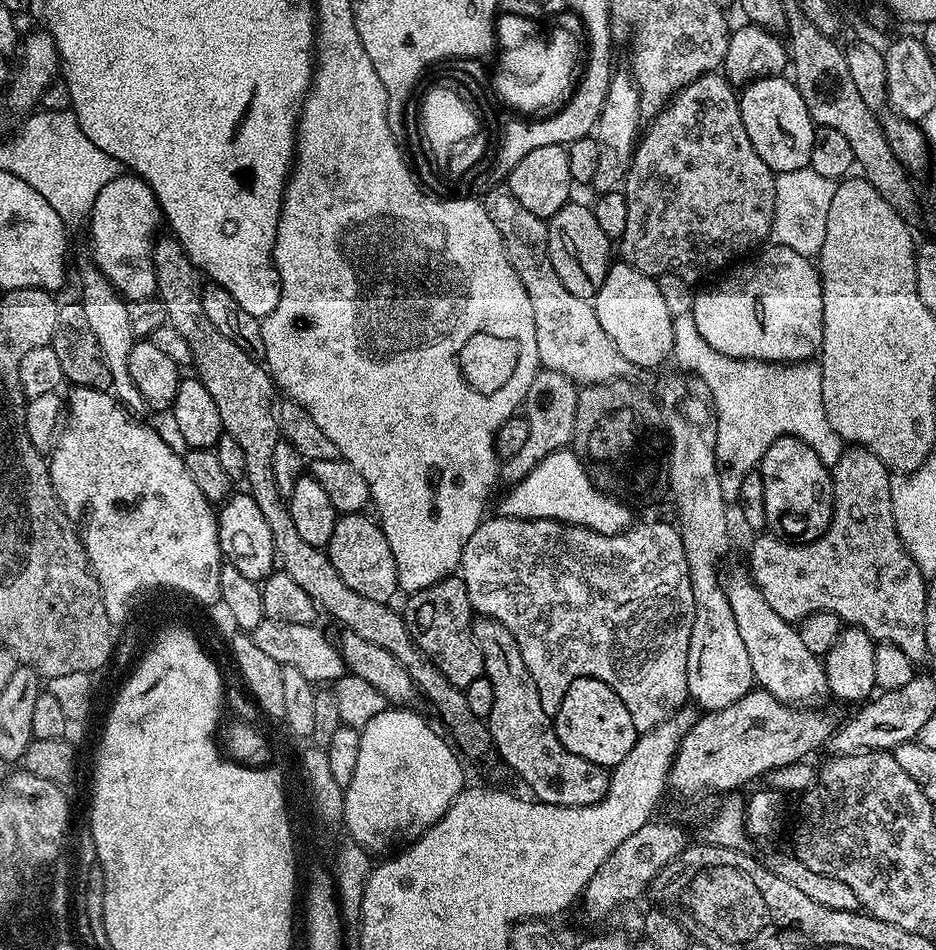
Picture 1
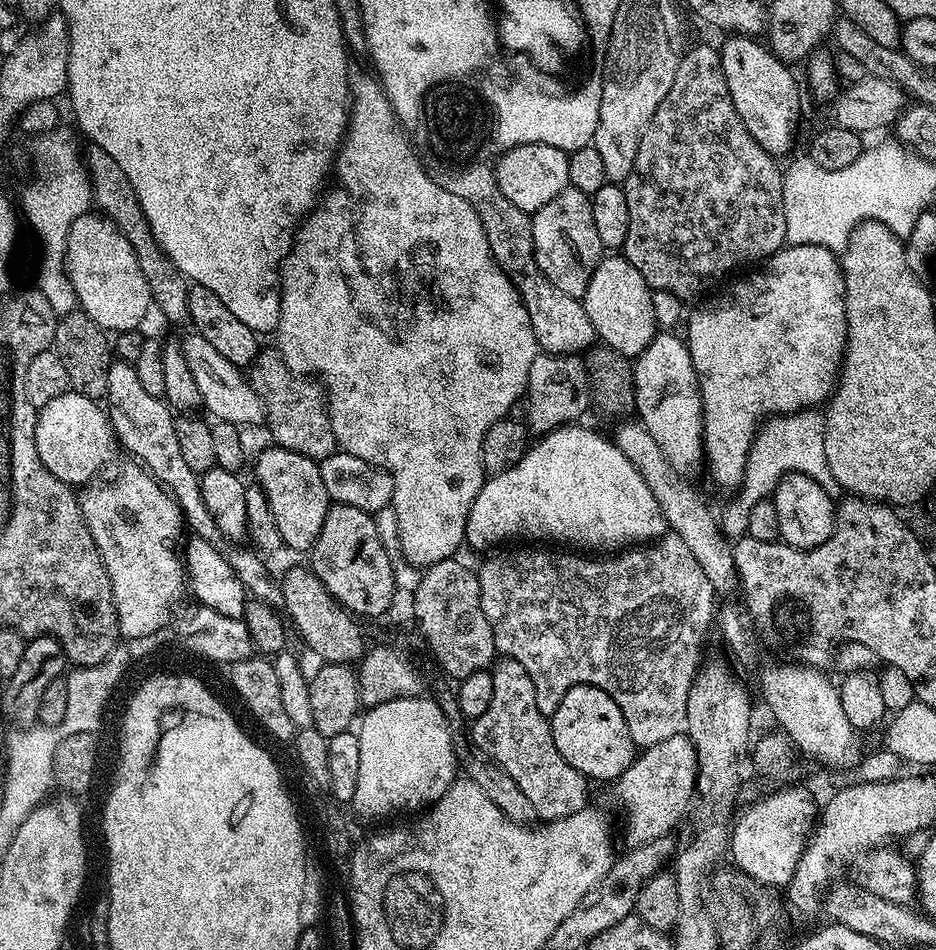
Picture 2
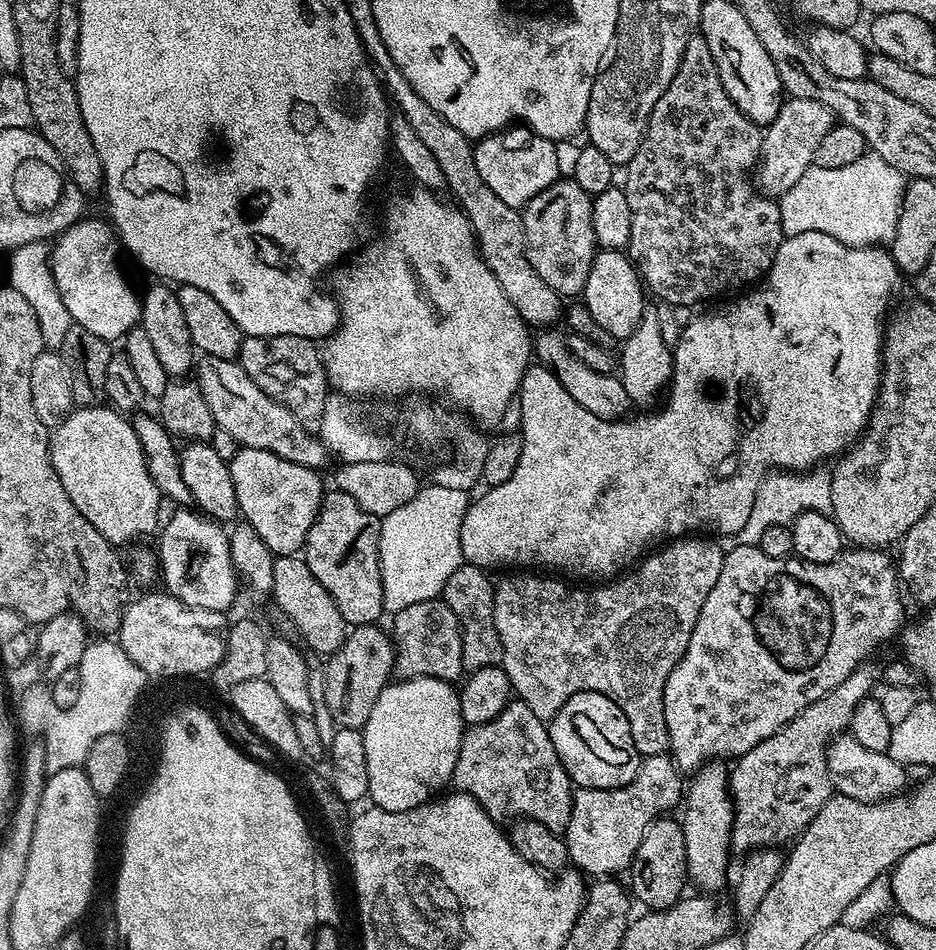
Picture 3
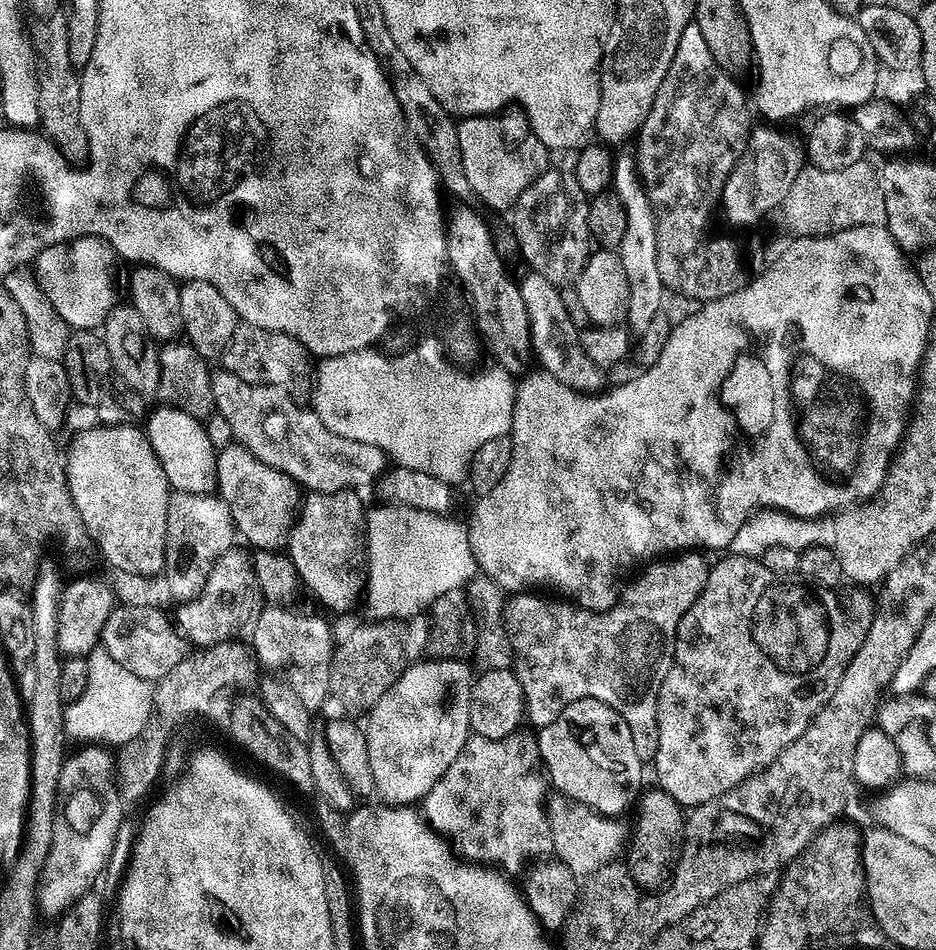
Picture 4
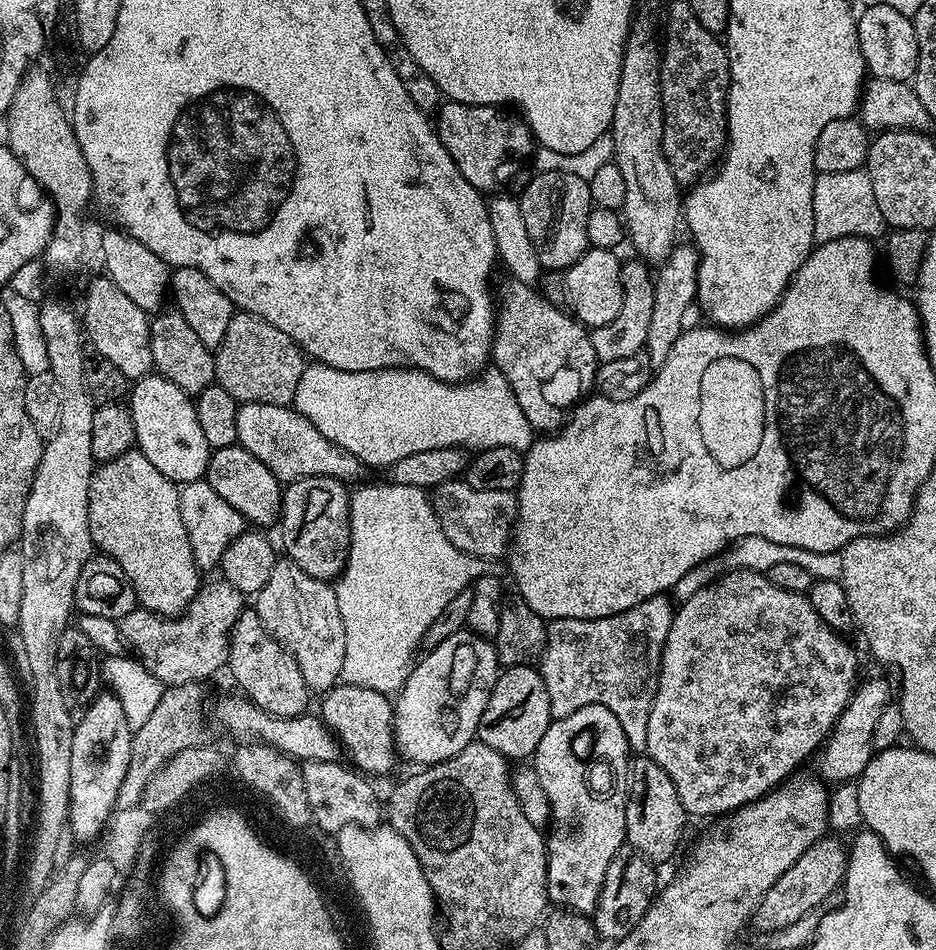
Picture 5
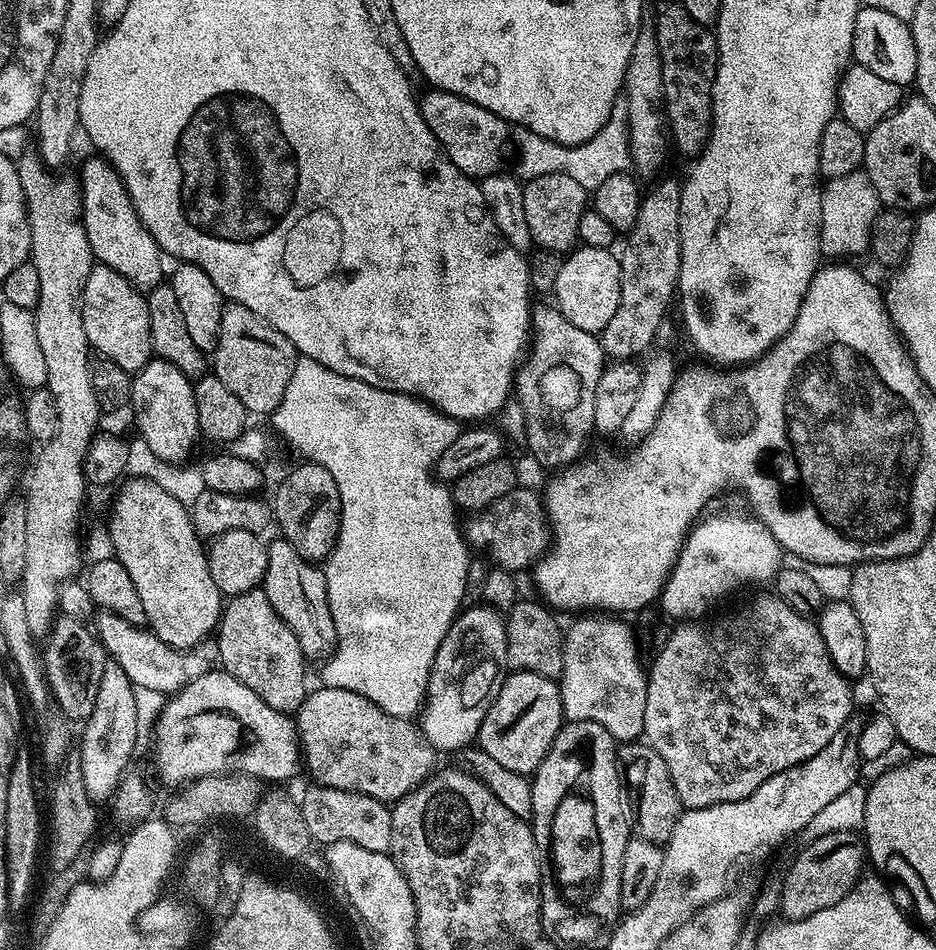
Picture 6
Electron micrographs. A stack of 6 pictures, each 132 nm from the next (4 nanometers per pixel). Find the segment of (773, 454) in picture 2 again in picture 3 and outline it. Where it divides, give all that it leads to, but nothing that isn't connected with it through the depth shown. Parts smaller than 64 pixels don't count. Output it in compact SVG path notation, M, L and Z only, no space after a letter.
M776 470L765 476L758 486L758 494L754 498L754 506L750 506L750 518L746 518L746 526L738 530L734 537L736 544L759 545L762 533L770 530L770 526L788 526L803 512L831 513L832 481L827 471L808 470L803 474L787 470Z

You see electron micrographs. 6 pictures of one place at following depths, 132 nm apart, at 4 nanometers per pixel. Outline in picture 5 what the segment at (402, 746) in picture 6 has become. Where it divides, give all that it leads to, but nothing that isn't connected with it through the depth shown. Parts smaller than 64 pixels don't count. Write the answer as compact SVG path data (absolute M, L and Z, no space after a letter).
M343 682L323 693L321 700L324 701L320 704L318 715L328 731L336 737L346 756L349 756L347 759L369 777L386 775L398 761L396 736L392 732L393 701L378 690Z

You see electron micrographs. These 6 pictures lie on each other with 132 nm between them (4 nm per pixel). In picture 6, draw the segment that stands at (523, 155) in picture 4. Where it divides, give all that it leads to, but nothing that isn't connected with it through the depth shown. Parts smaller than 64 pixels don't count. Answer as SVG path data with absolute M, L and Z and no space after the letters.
M429 87L427 91L418 100L422 122L430 126L430 134L434 134L434 138L443 146L450 162L454 162L458 170L473 178L493 175L504 156L504 144L506 148L510 140L508 121L458 94L450 94L434 87Z

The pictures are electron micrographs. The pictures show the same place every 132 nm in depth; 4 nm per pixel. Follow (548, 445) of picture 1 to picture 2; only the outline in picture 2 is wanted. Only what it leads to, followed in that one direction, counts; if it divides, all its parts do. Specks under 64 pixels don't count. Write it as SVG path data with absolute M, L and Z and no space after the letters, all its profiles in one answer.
M540 352L534 362L530 362L528 375L526 423L529 429L533 433L543 434L579 421L579 416L590 408L591 394L592 383L588 377L588 367L579 355L552 356L548 352Z

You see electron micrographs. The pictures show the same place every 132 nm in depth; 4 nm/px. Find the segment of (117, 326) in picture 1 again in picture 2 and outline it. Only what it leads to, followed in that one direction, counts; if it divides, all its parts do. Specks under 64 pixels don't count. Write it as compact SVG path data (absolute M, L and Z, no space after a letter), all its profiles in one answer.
M113 359L108 371L106 411L108 421L112 423L112 428L116 432L119 447L123 451L125 448L136 459L133 461L139 462L144 471L149 472L180 503L187 531L192 536L210 542L210 546L214 546L214 550L218 550L218 554L222 554L222 558L230 562L230 568L234 570L234 574L238 574L238 580L242 582L245 592L251 599L265 600L273 606L279 605L281 603L280 585L277 577L272 577L271 570L264 565L265 557L243 543L226 538L226 534L218 530L218 522L214 522L214 514L206 510L206 502L202 498L200 489L200 476L194 470L190 470L190 466L186 466L178 447L176 416L172 409L163 399L148 393L142 387L142 382L138 382L135 367L126 363L125 360Z

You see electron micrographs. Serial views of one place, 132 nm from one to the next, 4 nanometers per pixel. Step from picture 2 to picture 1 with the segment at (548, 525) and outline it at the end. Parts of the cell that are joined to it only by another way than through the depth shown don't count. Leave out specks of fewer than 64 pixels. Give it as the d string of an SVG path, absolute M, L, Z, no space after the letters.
M572 450L552 452L522 482L511 485L500 500L499 515L519 520L557 520L613 536L632 527L634 517L623 499L609 494L592 479L585 463Z

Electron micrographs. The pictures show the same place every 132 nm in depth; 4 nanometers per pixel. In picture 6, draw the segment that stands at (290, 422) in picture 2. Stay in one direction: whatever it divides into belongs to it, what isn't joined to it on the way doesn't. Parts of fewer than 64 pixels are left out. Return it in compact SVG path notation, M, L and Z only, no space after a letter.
M228 302L222 314L214 359L214 375L237 396L242 406L246 406L248 413L253 417L267 417L276 409L278 402L282 402L282 394L286 394L298 353L290 338L278 334L274 326L246 310L246 306Z

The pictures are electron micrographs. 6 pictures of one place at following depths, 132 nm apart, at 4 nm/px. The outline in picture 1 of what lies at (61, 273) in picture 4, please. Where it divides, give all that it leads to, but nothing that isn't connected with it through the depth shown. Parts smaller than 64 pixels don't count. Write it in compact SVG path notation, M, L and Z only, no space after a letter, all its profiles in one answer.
M121 173L95 196L89 222L93 265L127 301L151 299L156 293L152 249L156 227L162 224L162 213L149 184L135 173Z

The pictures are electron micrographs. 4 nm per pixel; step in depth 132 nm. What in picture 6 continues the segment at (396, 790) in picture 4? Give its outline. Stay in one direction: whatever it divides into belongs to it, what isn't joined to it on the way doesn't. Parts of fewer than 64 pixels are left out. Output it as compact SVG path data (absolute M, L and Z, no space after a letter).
M465 607L450 626L446 638L442 638L442 646L438 646L428 679L428 695L422 709L422 731L433 748L452 752L455 748L460 750L471 745L479 737L482 718L486 718L486 710L490 710L494 698L498 698L498 690L502 690L502 682L510 668L504 621L505 617L495 607Z

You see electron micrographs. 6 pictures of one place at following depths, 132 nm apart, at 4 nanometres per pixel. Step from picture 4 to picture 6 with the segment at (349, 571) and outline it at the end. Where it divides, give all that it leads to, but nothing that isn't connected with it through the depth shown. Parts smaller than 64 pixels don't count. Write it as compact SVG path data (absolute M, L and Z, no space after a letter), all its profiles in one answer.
M300 462L276 488L274 524L280 527L279 535L290 541L298 554L313 562L327 561L340 529L340 495L334 478L330 478L330 470L321 464Z

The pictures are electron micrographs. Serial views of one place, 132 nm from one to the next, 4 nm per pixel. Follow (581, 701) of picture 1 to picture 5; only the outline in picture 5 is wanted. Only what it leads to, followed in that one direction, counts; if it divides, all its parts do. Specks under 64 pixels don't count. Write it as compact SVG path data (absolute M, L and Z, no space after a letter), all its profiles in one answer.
M601 704L582 706L582 710L566 714L566 718L553 720L546 734L542 734L542 742L538 742L534 753L534 767L550 805L550 827L546 839L548 898L553 905L581 914L595 913L606 870L610 870L610 862L626 844L624 805L628 791L629 763L630 749L622 722L618 722L618 718L614 718L614 714L610 714L610 710Z

